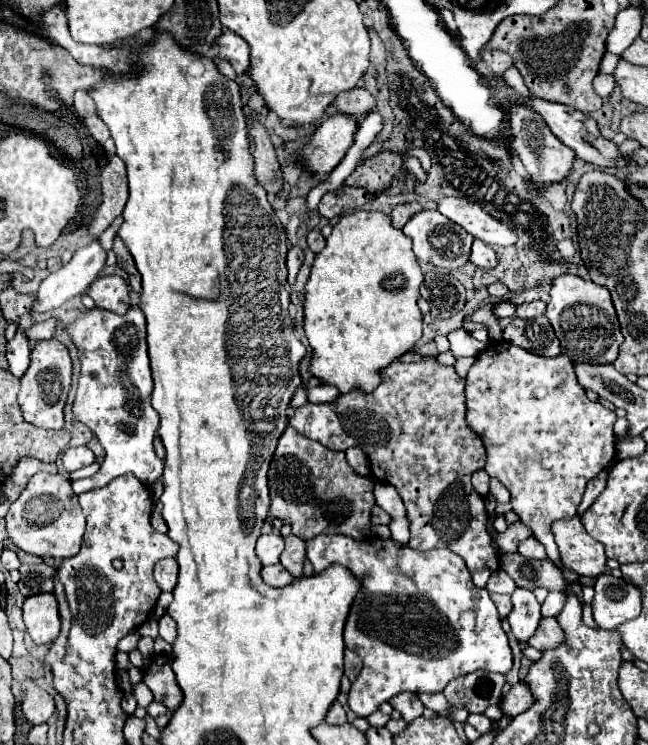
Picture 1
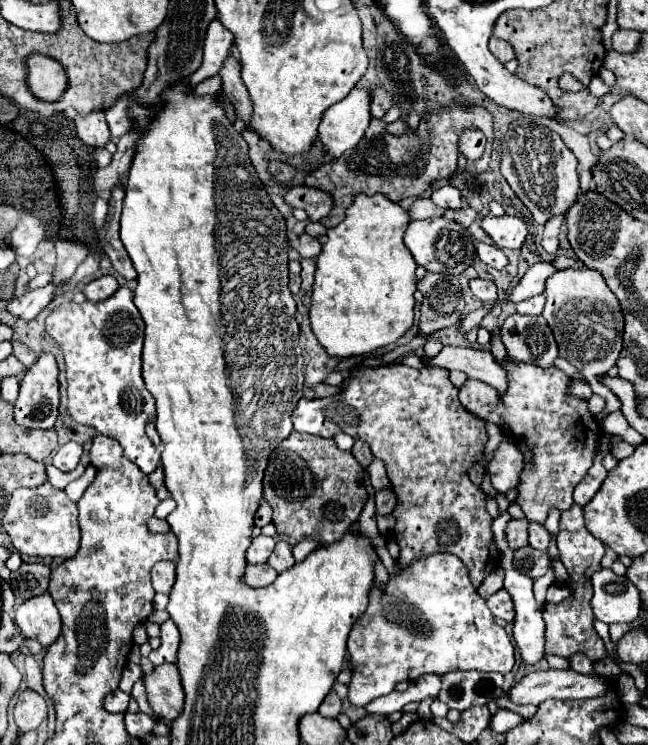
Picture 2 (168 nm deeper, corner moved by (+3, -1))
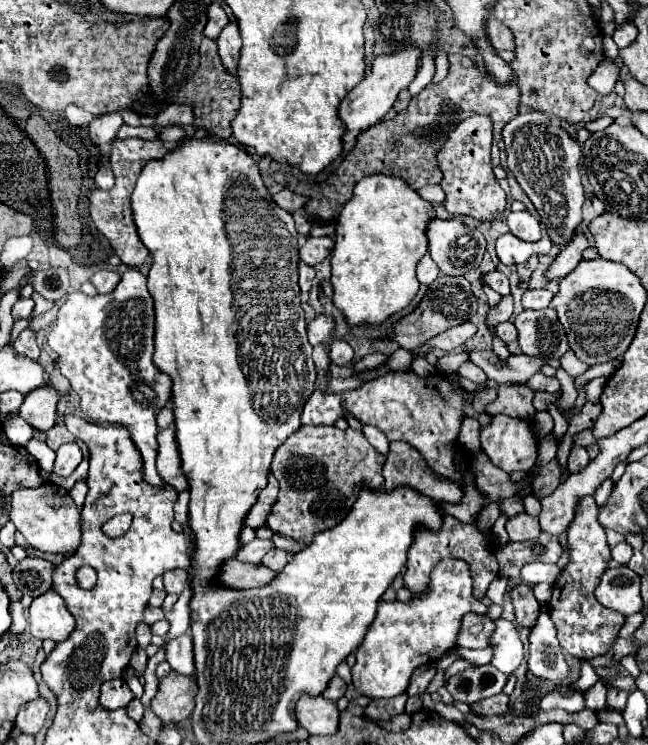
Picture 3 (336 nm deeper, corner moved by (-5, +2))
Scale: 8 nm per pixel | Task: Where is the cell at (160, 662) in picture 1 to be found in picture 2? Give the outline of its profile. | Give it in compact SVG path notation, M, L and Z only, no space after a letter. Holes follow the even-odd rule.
M163 663L143 677L149 705L161 719L173 721L183 711L183 687L175 663Z

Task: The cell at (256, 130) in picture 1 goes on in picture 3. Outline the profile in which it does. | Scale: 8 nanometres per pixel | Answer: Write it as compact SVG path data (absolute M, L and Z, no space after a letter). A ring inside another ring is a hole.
M231 20L221 30L217 38L217 46L219 46L219 56L223 66L227 66L231 74L235 74L235 64L239 62L239 50L241 50L241 36L239 36L239 28L235 20Z

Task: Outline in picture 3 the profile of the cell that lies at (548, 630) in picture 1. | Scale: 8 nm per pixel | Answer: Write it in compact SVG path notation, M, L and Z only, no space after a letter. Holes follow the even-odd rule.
M593 496L583 498L579 502L575 520L567 528L567 552L569 552L569 562L561 570L553 598L549 602L549 616L557 628L557 638L559 644L575 658L579 660L591 660L595 656L607 654L609 646L617 638L625 618L621 614L615 614L615 610L607 610L605 606L599 606L595 598L595 588L607 570L607 564L611 560L611 550L605 538L605 530L597 520L599 506L595 504Z

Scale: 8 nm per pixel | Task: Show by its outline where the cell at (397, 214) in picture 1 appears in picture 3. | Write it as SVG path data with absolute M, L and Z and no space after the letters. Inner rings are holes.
M471 116L471 118L465 118L463 122L459 122L451 134L447 136L443 148L437 152L437 162L439 162L439 168L441 172L447 172L447 188L443 184L443 190L447 192L447 200L445 200L445 208L455 214L455 216L473 216L475 220L495 220L503 214L505 206L507 206L507 196L503 192L503 188L499 186L495 174L493 174L493 168L491 168L491 162L489 162L489 156L491 156L491 118L487 116Z

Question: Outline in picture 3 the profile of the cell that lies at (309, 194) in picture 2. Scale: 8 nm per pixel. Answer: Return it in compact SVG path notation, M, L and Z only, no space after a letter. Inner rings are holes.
M281 190L281 192L273 194L273 200L275 200L275 204L279 208L283 208L287 212L295 212L297 208L303 208L305 202L307 202L305 196L299 196L299 194L291 192L291 190Z

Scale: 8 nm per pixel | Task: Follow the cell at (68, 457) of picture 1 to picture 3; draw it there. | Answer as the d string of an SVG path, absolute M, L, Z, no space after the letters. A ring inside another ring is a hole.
M75 442L61 444L55 454L57 454L57 458L55 458L55 464L53 464L53 472L59 474L59 476L69 476L79 466L79 462L83 460L81 450Z

